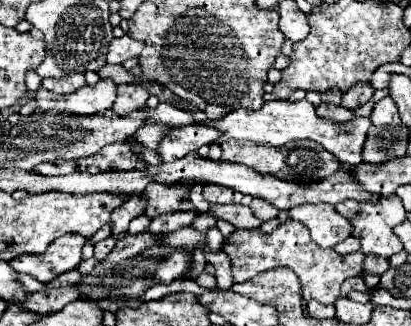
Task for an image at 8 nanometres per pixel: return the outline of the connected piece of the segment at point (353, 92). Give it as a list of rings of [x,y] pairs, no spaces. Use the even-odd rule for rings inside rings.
[[[361,81],[361,83],[355,83],[349,91],[343,93],[343,101],[341,105],[347,107],[347,109],[355,109],[363,103],[367,103],[371,97],[373,97],[375,89],[371,87],[371,81]]]

